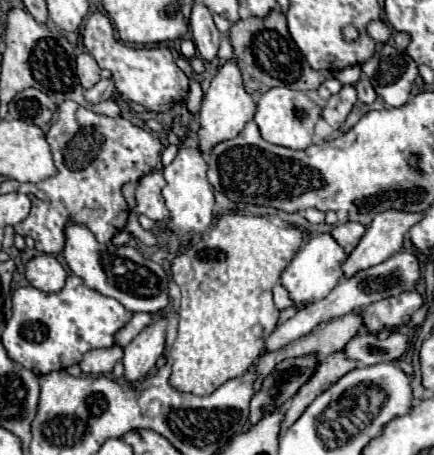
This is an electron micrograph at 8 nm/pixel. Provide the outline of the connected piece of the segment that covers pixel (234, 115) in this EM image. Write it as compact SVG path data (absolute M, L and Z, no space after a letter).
M232 58L222 64L218 74L212 78L208 92L204 94L202 108L200 108L200 140L198 140L200 150L204 148L210 150L214 144L234 138L244 128L244 124L254 118L254 114L256 114L254 96L244 90L240 68L236 66L236 60Z

